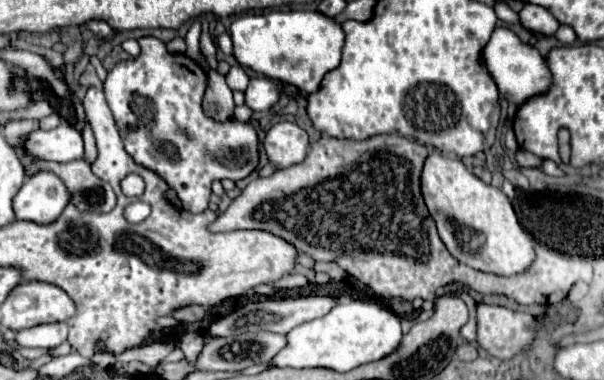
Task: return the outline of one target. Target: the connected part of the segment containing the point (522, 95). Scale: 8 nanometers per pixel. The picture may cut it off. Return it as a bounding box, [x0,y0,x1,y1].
[482,28,552,106]

